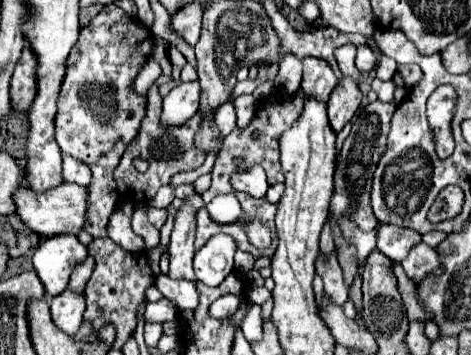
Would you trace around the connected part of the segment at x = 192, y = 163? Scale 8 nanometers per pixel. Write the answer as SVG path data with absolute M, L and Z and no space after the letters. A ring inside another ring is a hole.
M154 84L148 90L148 112L146 112L146 118L142 120L142 128L140 128L138 136L128 144L126 152L122 154L120 164L114 170L114 180L118 184L120 194L128 196L132 200L144 200L144 198L150 200L150 198L154 198L154 194L158 192L160 186L170 184L170 178L174 174L194 170L204 162L204 154L194 148L194 134L198 130L200 116L190 118L184 126L178 126L178 128L162 128L160 126L160 112L162 112L160 106L162 106L162 96L158 94L158 86ZM138 156L142 156L150 162L150 168L144 174L136 172L136 168L132 166L132 160L138 158Z

